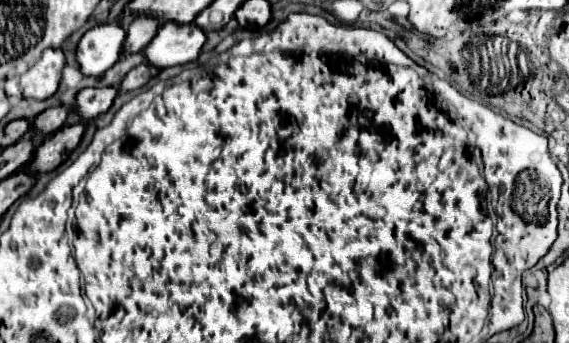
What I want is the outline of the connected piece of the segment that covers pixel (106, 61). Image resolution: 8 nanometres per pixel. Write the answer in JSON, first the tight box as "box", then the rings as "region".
{"box":[75,23,125,77],"region":[[[119,23],[97,25],[89,29],[77,43],[75,57],[79,69],[87,77],[103,75],[121,57],[125,29]]]}

